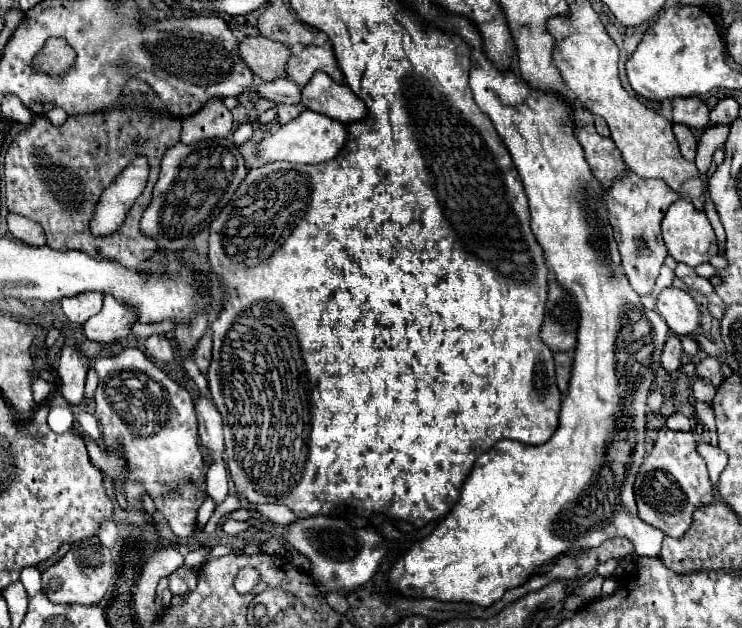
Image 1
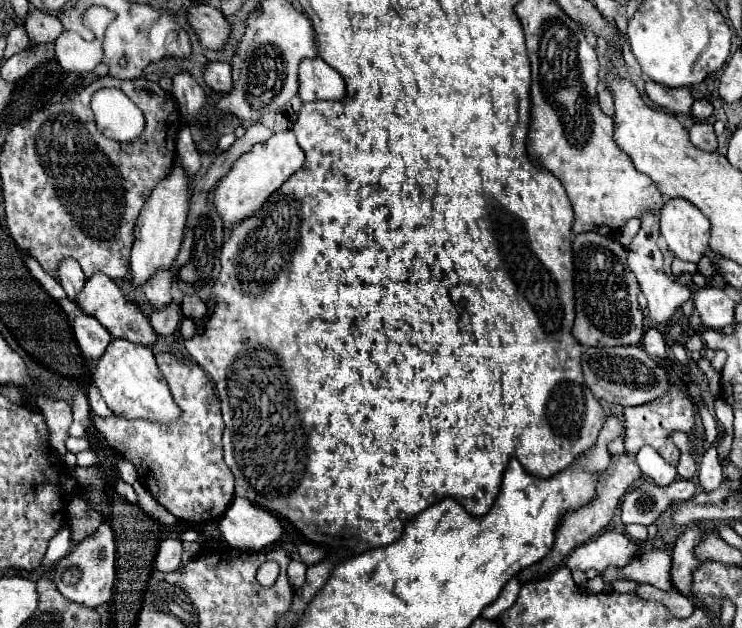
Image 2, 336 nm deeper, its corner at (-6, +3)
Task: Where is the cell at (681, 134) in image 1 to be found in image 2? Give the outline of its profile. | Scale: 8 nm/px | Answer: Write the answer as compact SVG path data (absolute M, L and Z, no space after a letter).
M696 121L690 127L690 141L694 147L700 147L702 151L716 151L718 143L716 143L716 135L712 129L712 123L708 121Z

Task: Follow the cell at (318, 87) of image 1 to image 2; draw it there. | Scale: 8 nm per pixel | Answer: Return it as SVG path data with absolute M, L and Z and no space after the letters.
M304 59L300 63L300 93L298 97L306 101L340 101L346 95L346 85L342 75L332 69L324 59Z

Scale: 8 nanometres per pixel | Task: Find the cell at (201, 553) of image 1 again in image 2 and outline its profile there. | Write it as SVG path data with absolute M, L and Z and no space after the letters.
M291 560L288 565L287 575L289 582L295 590L300 589L306 579L307 567L303 562L297 560Z

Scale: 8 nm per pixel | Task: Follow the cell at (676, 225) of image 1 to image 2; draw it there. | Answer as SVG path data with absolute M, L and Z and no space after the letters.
M668 199L660 211L660 233L682 261L698 263L708 251L710 221L686 199Z

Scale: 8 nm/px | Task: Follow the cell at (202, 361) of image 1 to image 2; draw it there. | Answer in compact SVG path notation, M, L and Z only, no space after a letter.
M184 297L182 299L182 315L186 319L192 319L194 323L202 323L206 317L206 303L200 301L198 297Z

